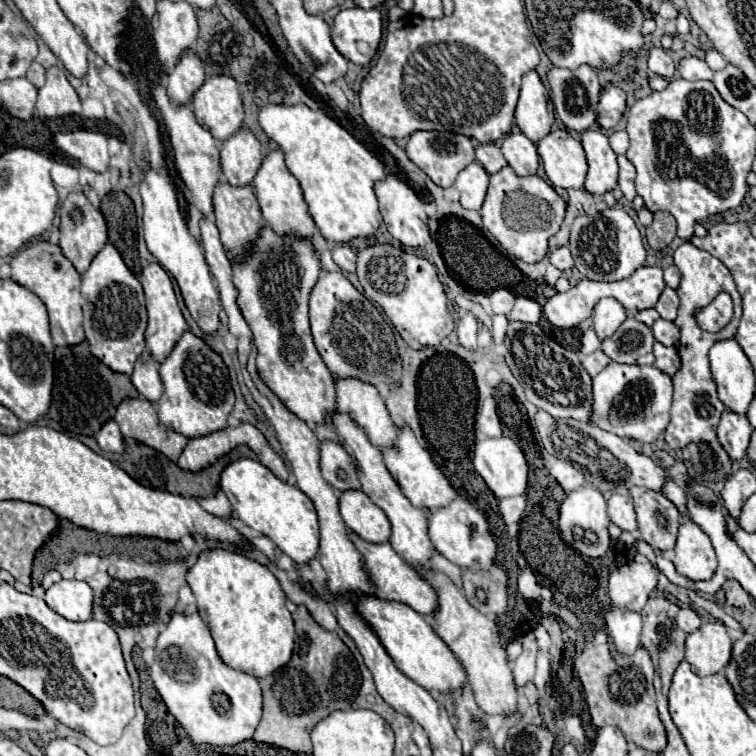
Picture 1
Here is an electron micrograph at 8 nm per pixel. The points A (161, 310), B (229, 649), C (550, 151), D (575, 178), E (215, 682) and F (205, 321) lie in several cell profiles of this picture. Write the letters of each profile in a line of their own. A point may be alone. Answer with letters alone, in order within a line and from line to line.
A
B
C D
E
F

